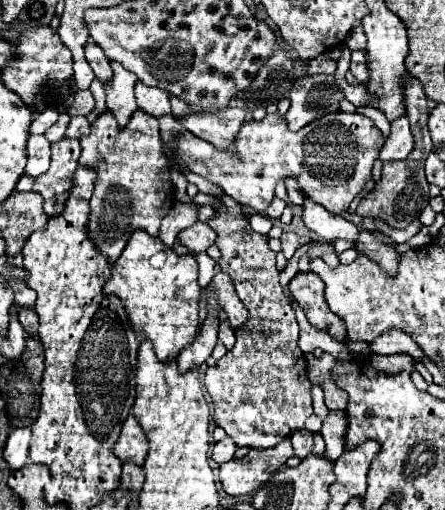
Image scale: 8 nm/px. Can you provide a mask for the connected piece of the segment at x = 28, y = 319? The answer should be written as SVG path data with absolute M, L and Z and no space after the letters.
M22 307L22 309L18 311L18 315L20 315L20 323L22 323L24 331L26 331L28 335L36 335L36 331L38 331L38 315L34 313L34 309Z

